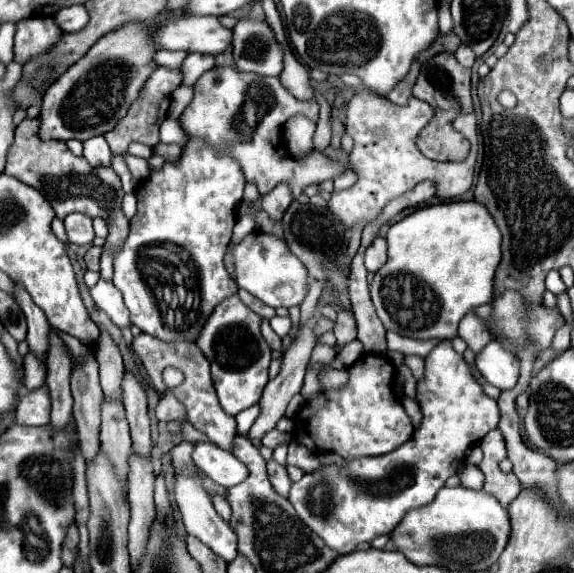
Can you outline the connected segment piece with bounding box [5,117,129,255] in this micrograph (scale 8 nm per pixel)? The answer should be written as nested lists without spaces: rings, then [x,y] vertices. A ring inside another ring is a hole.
[[[39,117],[25,119],[17,125],[15,141],[7,155],[7,175],[23,181],[25,185],[37,189],[53,207],[57,219],[65,219],[69,213],[79,211],[89,217],[103,217],[109,223],[107,245],[113,245],[113,255],[123,247],[123,241],[129,235],[129,221],[121,211],[123,189],[117,173],[111,167],[91,167],[85,157],[75,157],[65,141],[43,141],[39,135]]]

